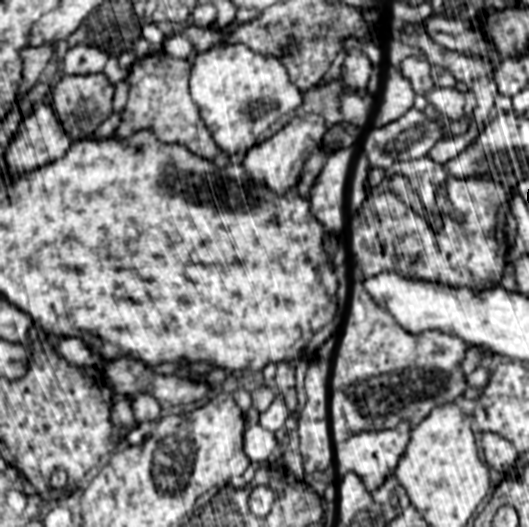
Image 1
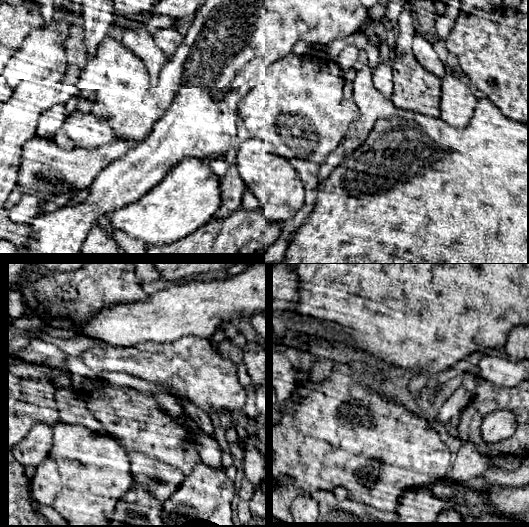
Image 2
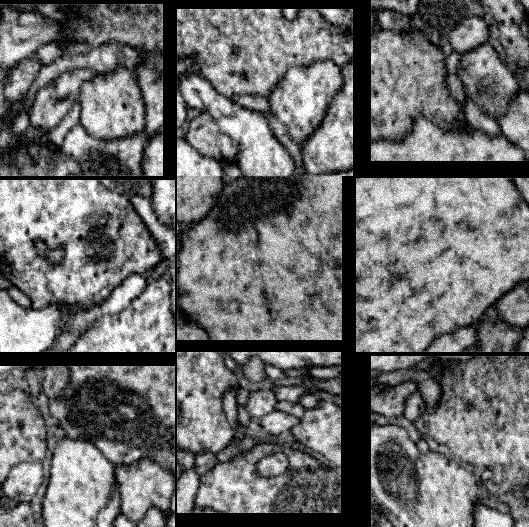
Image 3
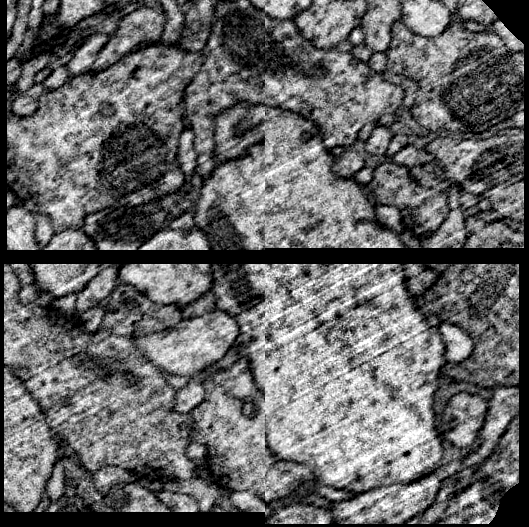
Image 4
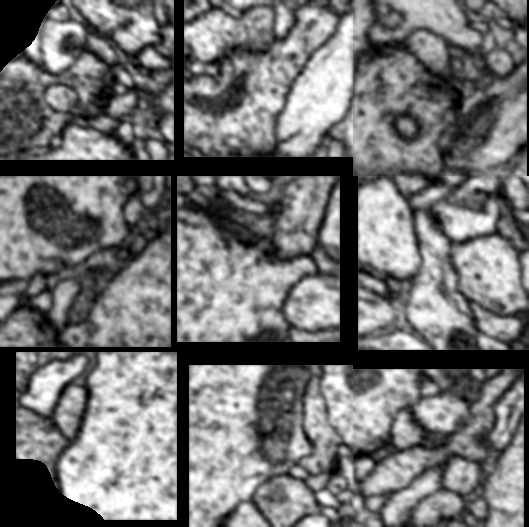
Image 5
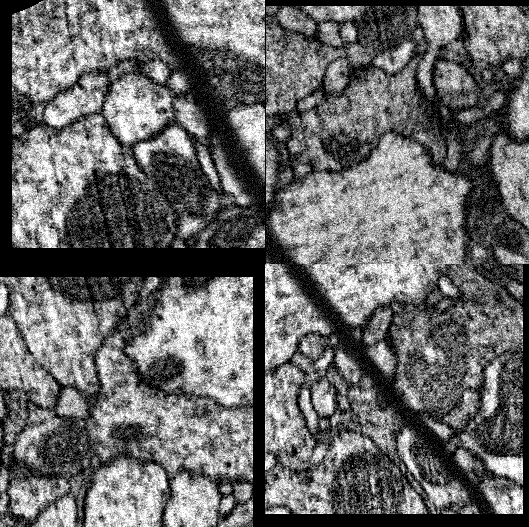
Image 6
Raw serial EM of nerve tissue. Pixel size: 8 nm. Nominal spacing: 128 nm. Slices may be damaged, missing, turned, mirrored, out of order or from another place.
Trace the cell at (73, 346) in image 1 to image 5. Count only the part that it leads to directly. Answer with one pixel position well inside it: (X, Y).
(48, 380)

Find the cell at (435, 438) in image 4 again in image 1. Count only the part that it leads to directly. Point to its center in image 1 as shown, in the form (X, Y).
(154, 255)

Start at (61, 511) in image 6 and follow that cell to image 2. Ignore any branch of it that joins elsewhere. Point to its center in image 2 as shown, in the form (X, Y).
(30, 452)

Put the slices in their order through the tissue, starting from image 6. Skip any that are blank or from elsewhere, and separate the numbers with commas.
6, 4, 3, 1, 5, 2

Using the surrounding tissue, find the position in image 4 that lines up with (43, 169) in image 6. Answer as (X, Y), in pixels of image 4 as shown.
(46, 165)

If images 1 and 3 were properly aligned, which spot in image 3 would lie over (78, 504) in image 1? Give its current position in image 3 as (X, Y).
(483, 504)

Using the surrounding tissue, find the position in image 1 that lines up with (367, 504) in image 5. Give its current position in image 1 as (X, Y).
(168, 13)

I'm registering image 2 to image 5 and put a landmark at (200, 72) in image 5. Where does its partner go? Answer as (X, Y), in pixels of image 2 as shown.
(193, 429)

